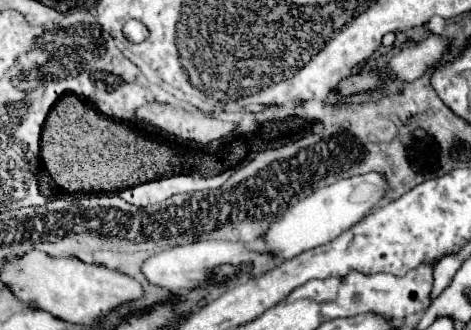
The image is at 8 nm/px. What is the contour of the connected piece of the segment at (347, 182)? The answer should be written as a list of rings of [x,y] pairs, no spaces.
[[[381,172],[343,178],[329,186],[323,186],[321,190],[315,190],[313,194],[309,194],[309,198],[303,198],[301,202],[297,202],[297,206],[291,206],[279,220],[273,220],[269,224],[267,232],[261,236],[267,244],[267,252],[277,260],[289,260],[297,254],[333,242],[345,230],[351,230],[373,206],[381,204],[387,190],[389,180]]]

